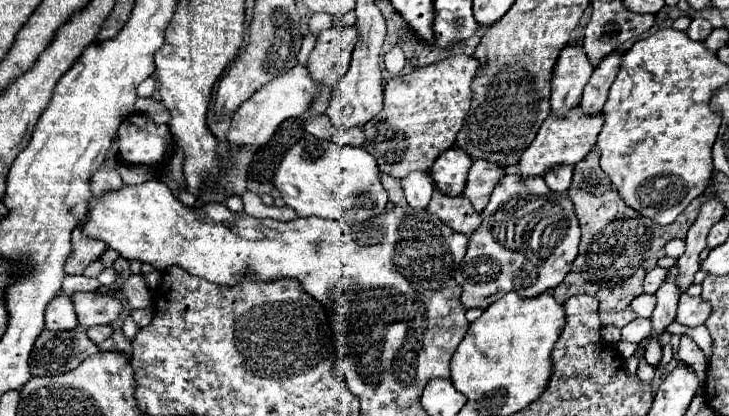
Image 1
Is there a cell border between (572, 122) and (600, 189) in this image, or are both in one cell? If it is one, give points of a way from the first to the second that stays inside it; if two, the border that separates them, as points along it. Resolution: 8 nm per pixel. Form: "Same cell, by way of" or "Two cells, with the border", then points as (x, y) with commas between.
Two cells, with the border (574, 167), (575, 165), (577, 165), (577, 163), (579, 163), (579, 161), (582, 161), (592, 151), (592, 148), (594, 146), (596, 146)

